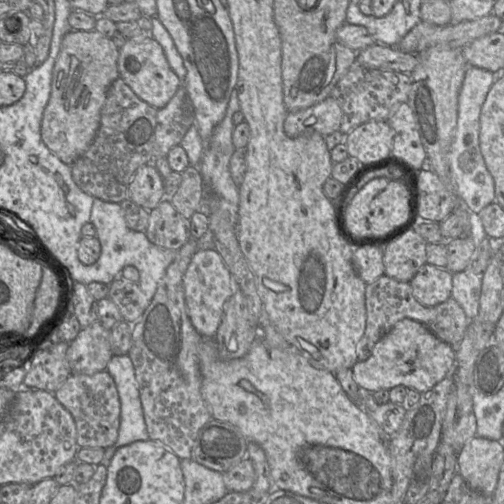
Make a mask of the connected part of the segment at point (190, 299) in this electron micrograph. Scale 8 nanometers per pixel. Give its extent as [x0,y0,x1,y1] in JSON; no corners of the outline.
[183,249,234,338]

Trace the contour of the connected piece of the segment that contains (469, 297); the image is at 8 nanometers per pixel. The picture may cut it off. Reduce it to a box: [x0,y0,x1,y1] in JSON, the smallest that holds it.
[451,267,482,320]

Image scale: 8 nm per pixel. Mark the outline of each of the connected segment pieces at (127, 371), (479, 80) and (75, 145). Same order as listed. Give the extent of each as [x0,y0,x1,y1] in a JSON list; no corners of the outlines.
[[100,354,150,466],[449,66,497,214],[40,30,120,165]]

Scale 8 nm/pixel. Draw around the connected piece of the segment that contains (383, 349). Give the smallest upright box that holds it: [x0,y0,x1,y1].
[351,319,456,393]

